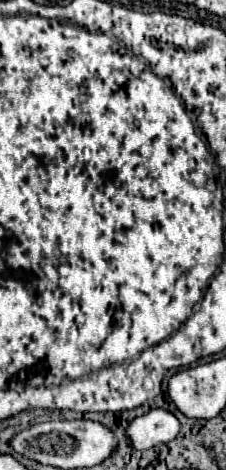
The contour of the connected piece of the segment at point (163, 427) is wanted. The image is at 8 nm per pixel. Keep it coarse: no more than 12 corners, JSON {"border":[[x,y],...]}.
{"border":[[166,409],[134,417],[128,445],[144,451],[172,441],[180,421]]}

